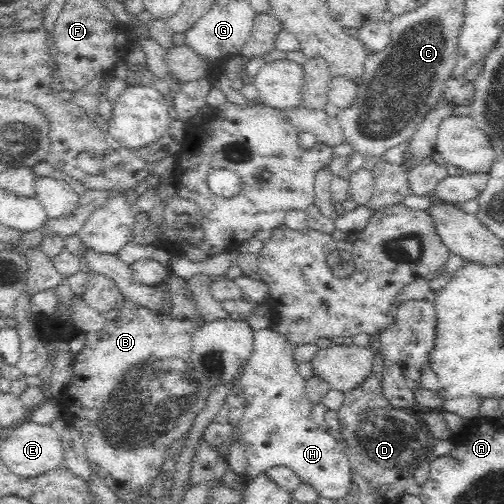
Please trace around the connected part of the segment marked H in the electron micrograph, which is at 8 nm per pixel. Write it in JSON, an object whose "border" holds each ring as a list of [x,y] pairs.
{"border":[[[272,329],[257,330],[253,334],[253,350],[250,358],[243,367],[243,373],[239,381],[245,398],[245,409],[237,430],[241,445],[244,447],[248,458],[248,468],[241,475],[244,482],[252,481],[258,474],[268,471],[274,466],[286,466],[290,468],[300,481],[316,490],[319,496],[328,498],[334,502],[344,499],[352,490],[352,468],[347,454],[343,451],[344,444],[334,439],[329,432],[324,432],[311,419],[312,403],[305,393],[305,380],[296,369],[296,363],[292,361],[294,345],[286,343],[282,335],[274,333]]]}

